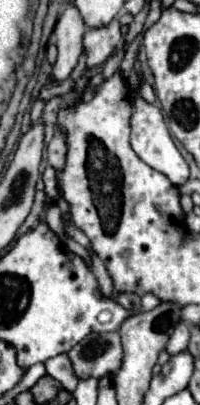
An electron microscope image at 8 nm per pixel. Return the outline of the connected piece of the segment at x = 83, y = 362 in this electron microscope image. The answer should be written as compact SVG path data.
M93 333L77 343L69 353L71 369L77 379L103 377L105 373L117 371L121 365L121 341L119 333Z

